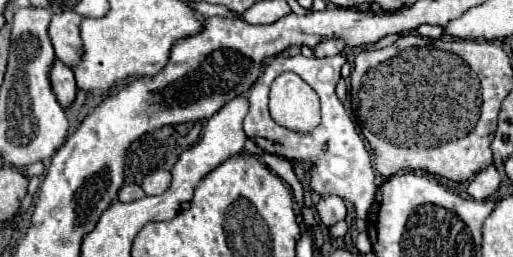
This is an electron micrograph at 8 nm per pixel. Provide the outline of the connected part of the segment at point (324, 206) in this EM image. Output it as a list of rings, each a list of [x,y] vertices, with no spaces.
[[[330,194],[330,196],[324,196],[324,198],[318,200],[316,212],[318,212],[322,224],[326,224],[330,228],[338,220],[344,220],[344,216],[346,216],[346,204],[344,204],[342,198],[336,198],[334,194]]]

